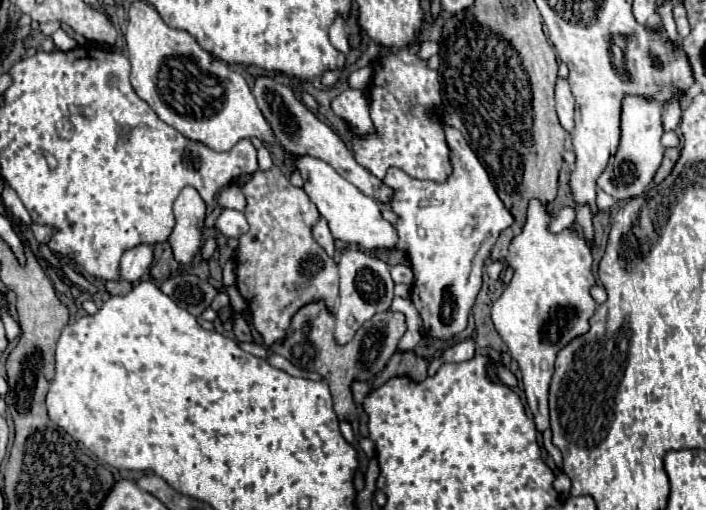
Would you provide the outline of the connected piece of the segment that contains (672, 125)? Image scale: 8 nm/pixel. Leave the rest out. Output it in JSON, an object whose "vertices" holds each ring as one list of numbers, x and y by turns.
{"vertices":[[670,98,670,104,668,104,666,114,664,114,664,128,666,130,676,130,678,124,680,124,680,118,682,118,680,104,678,104,676,98]]}

